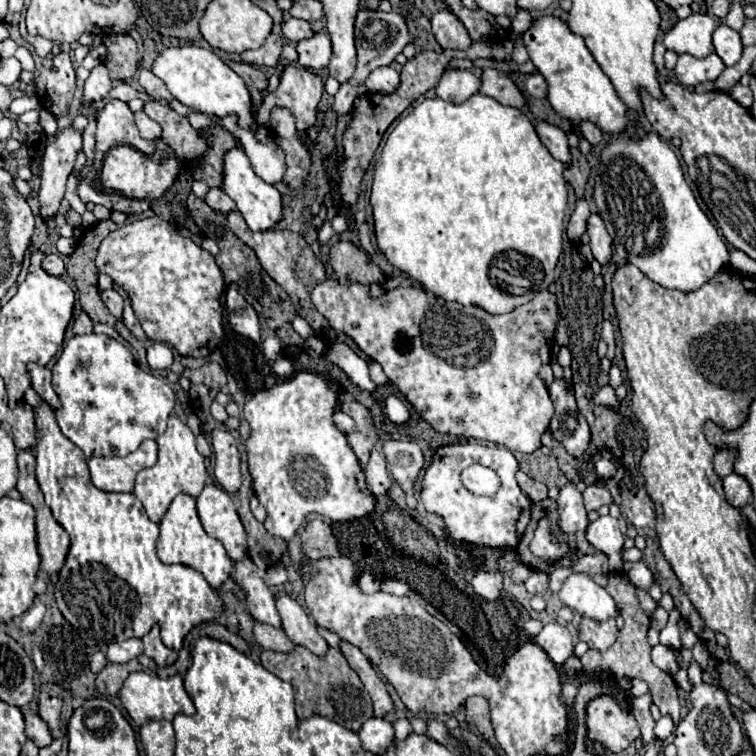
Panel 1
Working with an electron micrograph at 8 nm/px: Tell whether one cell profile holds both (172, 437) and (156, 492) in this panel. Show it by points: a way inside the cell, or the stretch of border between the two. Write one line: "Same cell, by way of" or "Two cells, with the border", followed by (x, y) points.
Same cell, by way of (183, 463), (169, 476)

